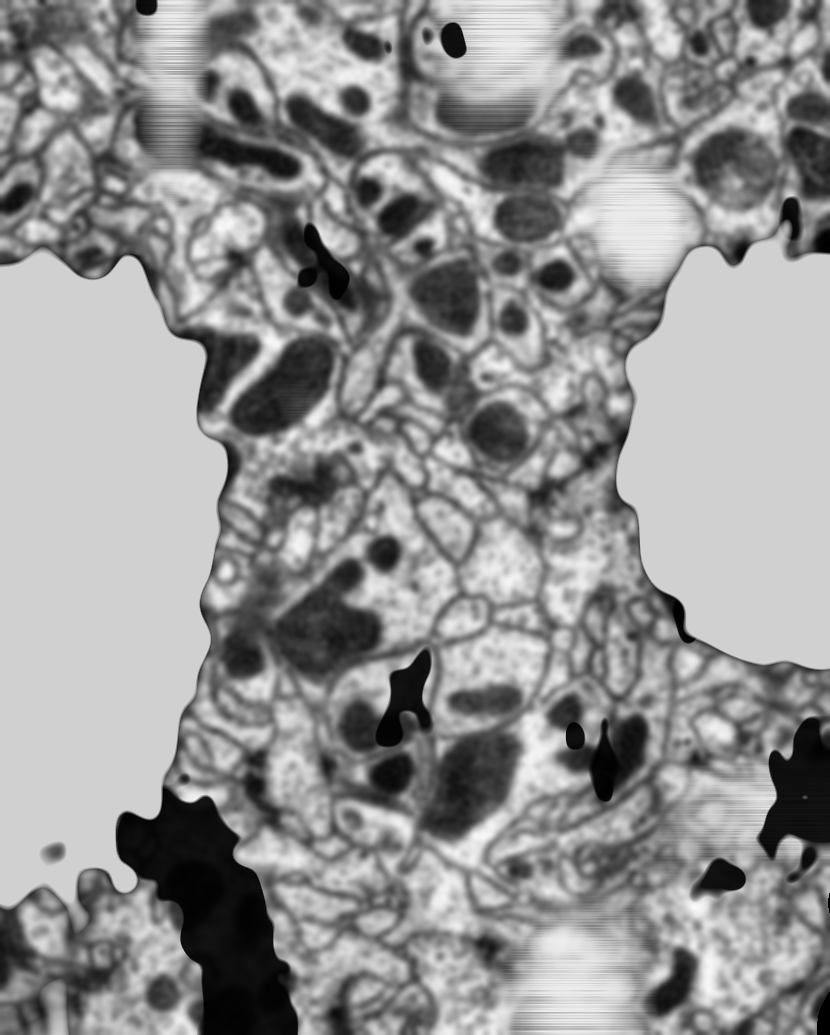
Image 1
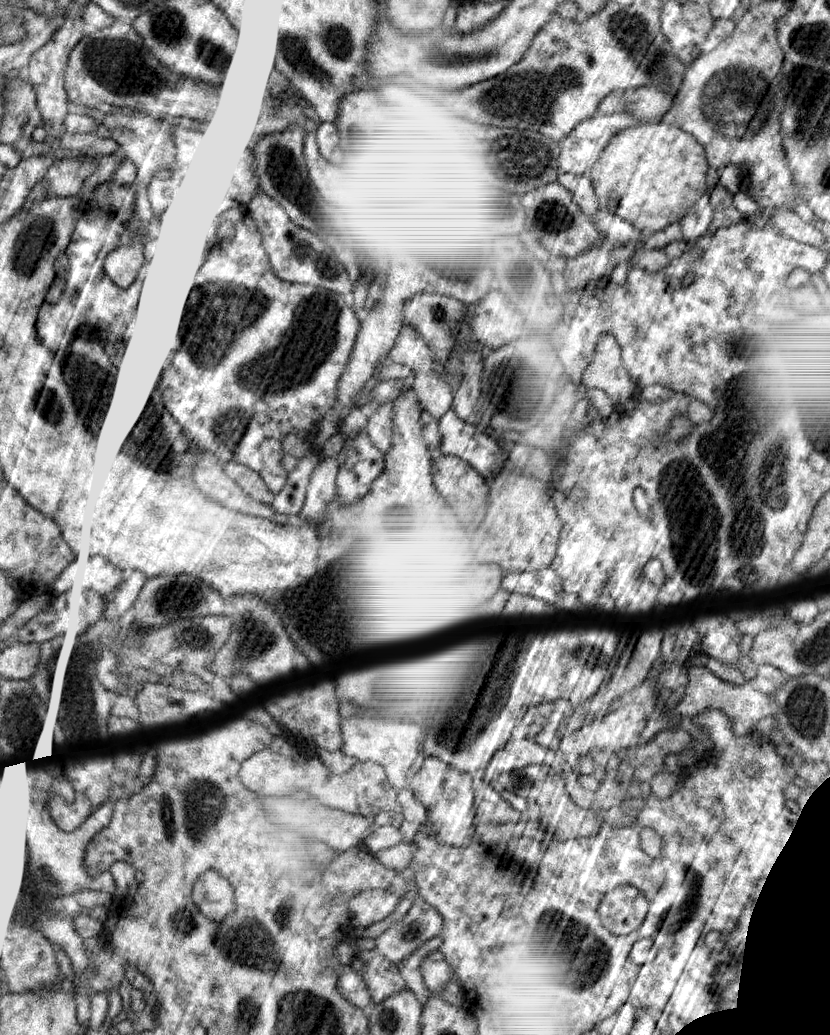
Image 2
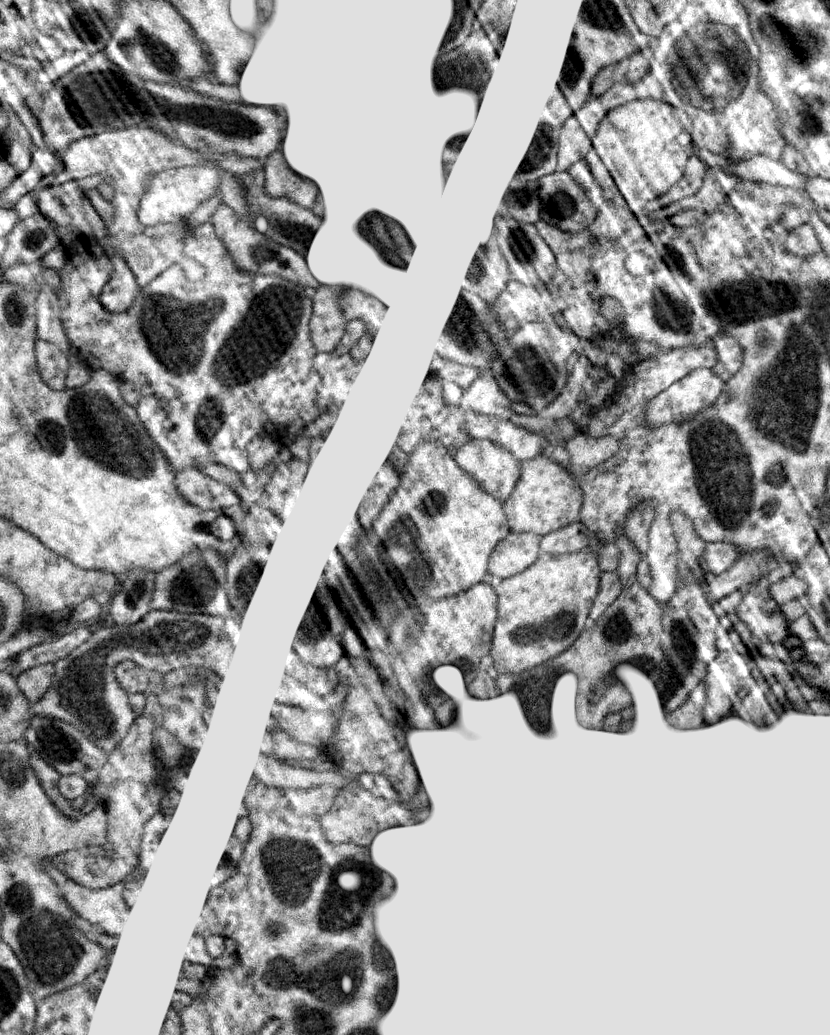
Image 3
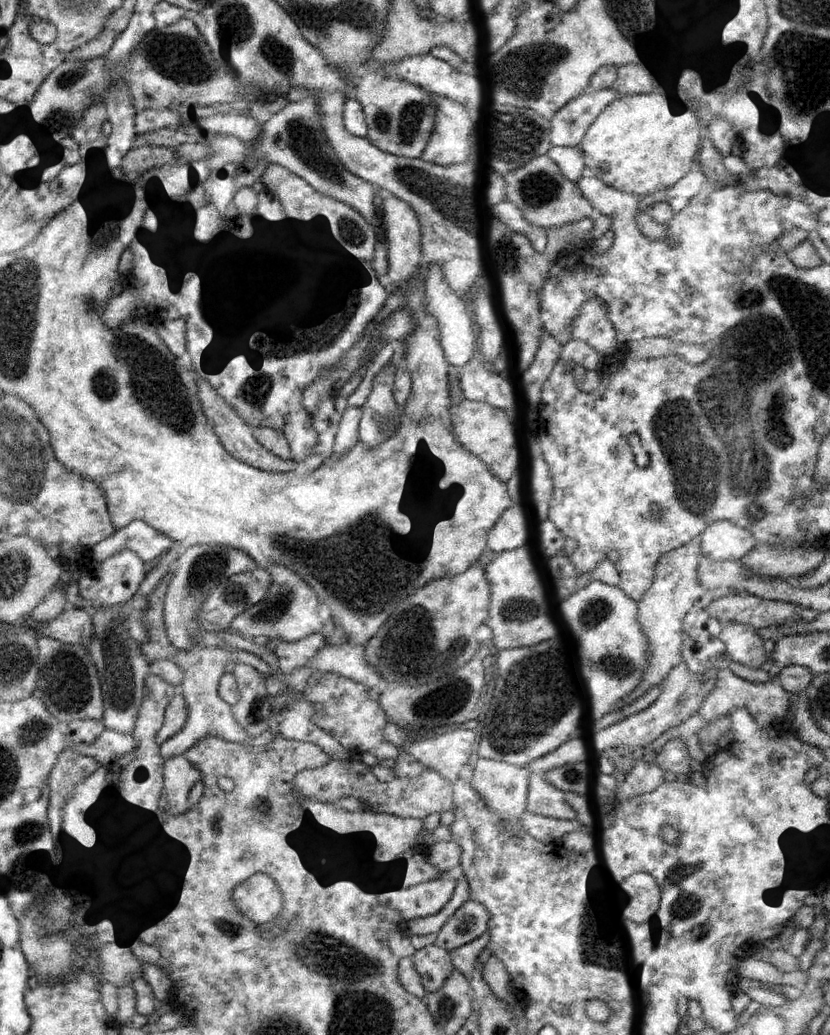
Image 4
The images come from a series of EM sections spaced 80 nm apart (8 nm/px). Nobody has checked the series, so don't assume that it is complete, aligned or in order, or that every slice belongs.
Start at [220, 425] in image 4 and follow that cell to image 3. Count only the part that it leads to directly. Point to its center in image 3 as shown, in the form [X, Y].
[193, 486]

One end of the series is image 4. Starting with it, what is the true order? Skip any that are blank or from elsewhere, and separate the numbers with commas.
4, 2, 1, 3

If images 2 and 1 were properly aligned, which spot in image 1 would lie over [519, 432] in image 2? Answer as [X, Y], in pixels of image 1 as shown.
[501, 470]

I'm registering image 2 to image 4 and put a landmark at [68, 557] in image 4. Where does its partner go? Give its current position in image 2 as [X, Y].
[25, 584]

